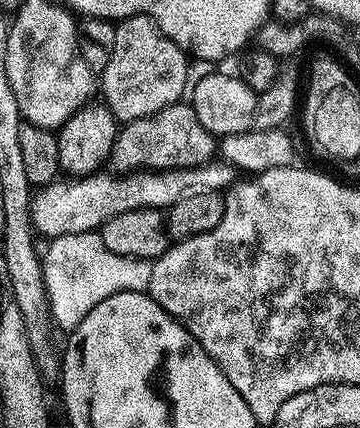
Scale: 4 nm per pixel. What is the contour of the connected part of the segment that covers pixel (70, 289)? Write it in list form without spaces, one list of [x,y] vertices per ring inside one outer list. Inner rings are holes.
[[[98,231],[72,233],[64,237],[51,239],[45,246],[46,251],[44,247],[44,254],[41,256],[41,260],[42,281],[46,287],[46,302],[50,306],[50,318],[53,326],[57,330],[59,327],[63,333],[69,333],[77,329],[80,321],[84,321],[84,317],[88,317],[88,313],[92,313],[92,309],[96,309],[96,305],[100,305],[100,301],[104,301],[116,293],[146,291],[149,288],[151,260],[129,259],[112,253],[104,245],[104,241]]]

